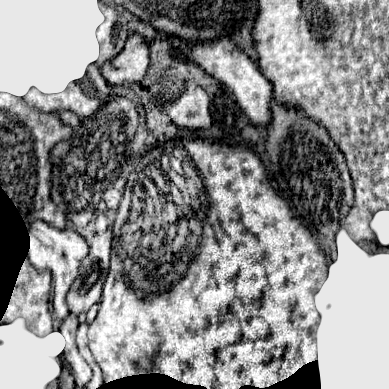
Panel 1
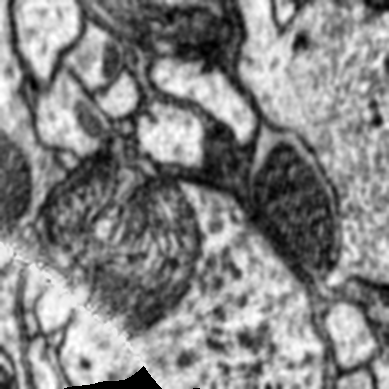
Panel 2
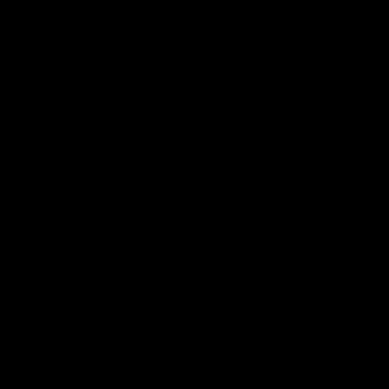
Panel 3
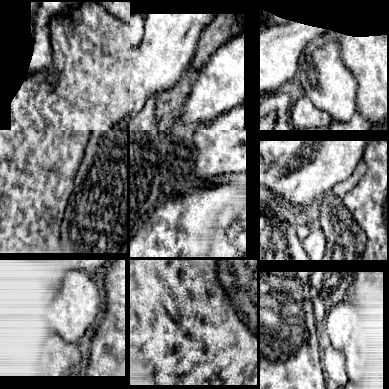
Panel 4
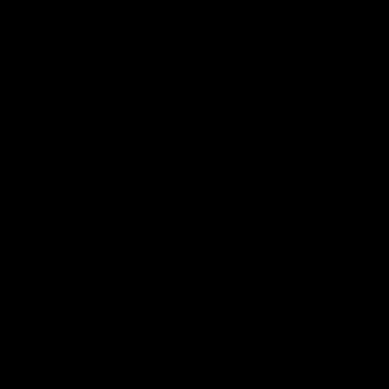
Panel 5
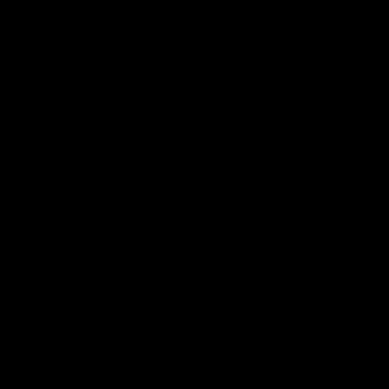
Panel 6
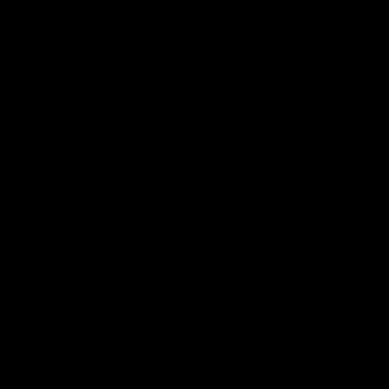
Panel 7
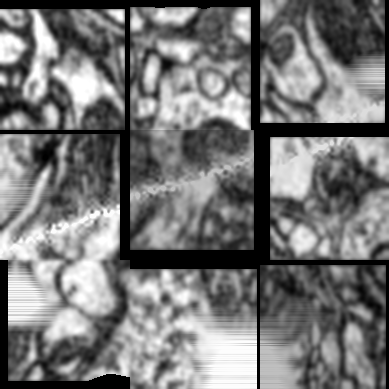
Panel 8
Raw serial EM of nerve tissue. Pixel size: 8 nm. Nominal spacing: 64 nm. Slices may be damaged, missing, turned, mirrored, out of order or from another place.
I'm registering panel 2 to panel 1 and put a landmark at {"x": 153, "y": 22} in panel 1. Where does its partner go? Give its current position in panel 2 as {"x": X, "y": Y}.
{"x": 150, "y": 55}

